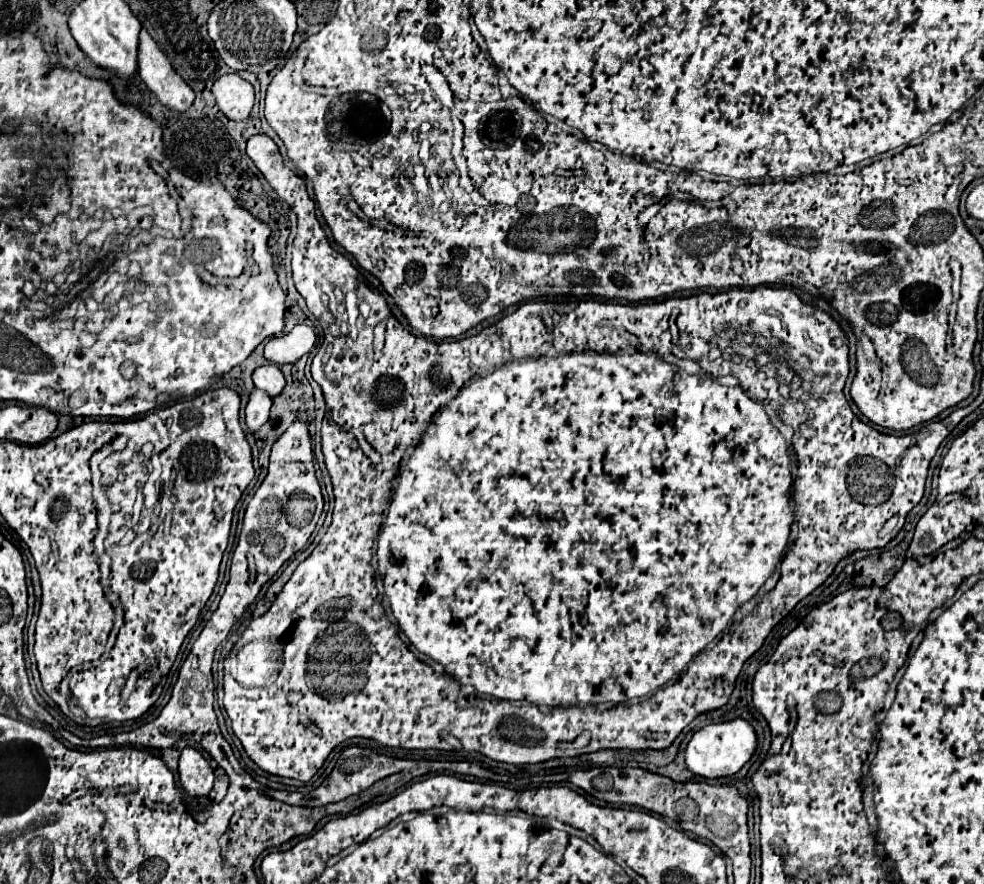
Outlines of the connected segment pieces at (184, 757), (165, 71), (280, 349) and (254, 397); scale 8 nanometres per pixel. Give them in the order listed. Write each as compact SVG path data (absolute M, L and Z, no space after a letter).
M193 746L183 748L179 756L179 780L189 796L207 796L213 788L215 774L203 754Z
M145 28L139 32L139 76L147 84L147 88L171 110L185 112L193 100L195 92L187 86L187 82L173 70L169 58L159 50L157 42L149 36Z
M297 324L289 334L275 336L265 344L265 358L273 364L293 364L315 344L313 328Z
M253 388L249 396L249 404L245 408L245 424L251 432L259 430L267 420L269 420L269 410L271 410L271 396L267 392Z

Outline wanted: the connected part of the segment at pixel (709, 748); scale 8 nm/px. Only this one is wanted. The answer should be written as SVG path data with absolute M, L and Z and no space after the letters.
M737 718L731 722L709 724L693 734L685 750L685 764L693 774L701 778L725 778L737 774L751 760L755 748L757 748L755 730L745 720Z

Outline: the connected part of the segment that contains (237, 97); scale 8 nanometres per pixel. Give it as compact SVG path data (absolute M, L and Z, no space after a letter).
M226 74L215 81L212 93L220 110L231 120L247 120L253 108L253 86L237 74Z

